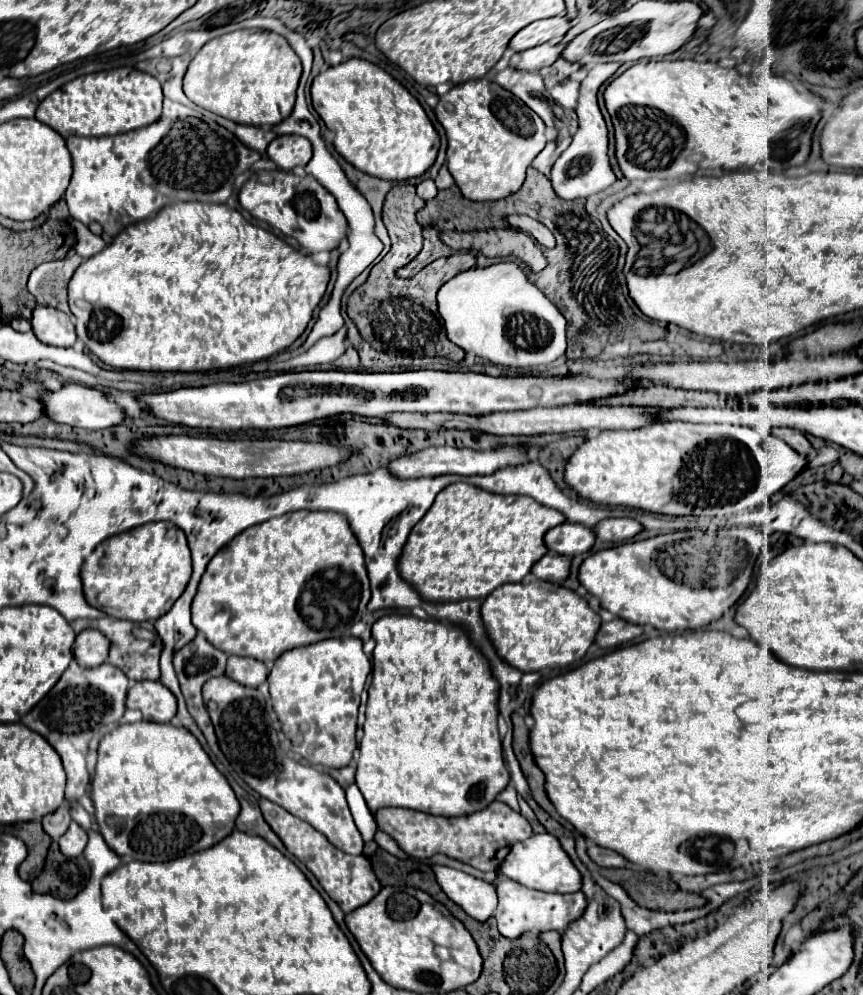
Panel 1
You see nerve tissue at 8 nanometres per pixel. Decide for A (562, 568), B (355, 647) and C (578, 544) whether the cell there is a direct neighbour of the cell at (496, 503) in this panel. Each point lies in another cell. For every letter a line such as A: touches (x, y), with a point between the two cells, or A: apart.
A: touches (536, 562)
B: apart
C: touches (546, 533)

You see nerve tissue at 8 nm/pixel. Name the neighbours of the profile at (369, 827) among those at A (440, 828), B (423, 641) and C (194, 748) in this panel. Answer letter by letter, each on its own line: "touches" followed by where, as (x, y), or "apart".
A: touches (375, 821)
B: touches (364, 799)
C: apart

